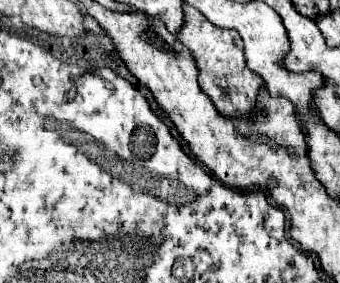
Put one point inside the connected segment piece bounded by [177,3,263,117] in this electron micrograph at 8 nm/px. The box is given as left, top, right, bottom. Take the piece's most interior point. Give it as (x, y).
(223, 74)

